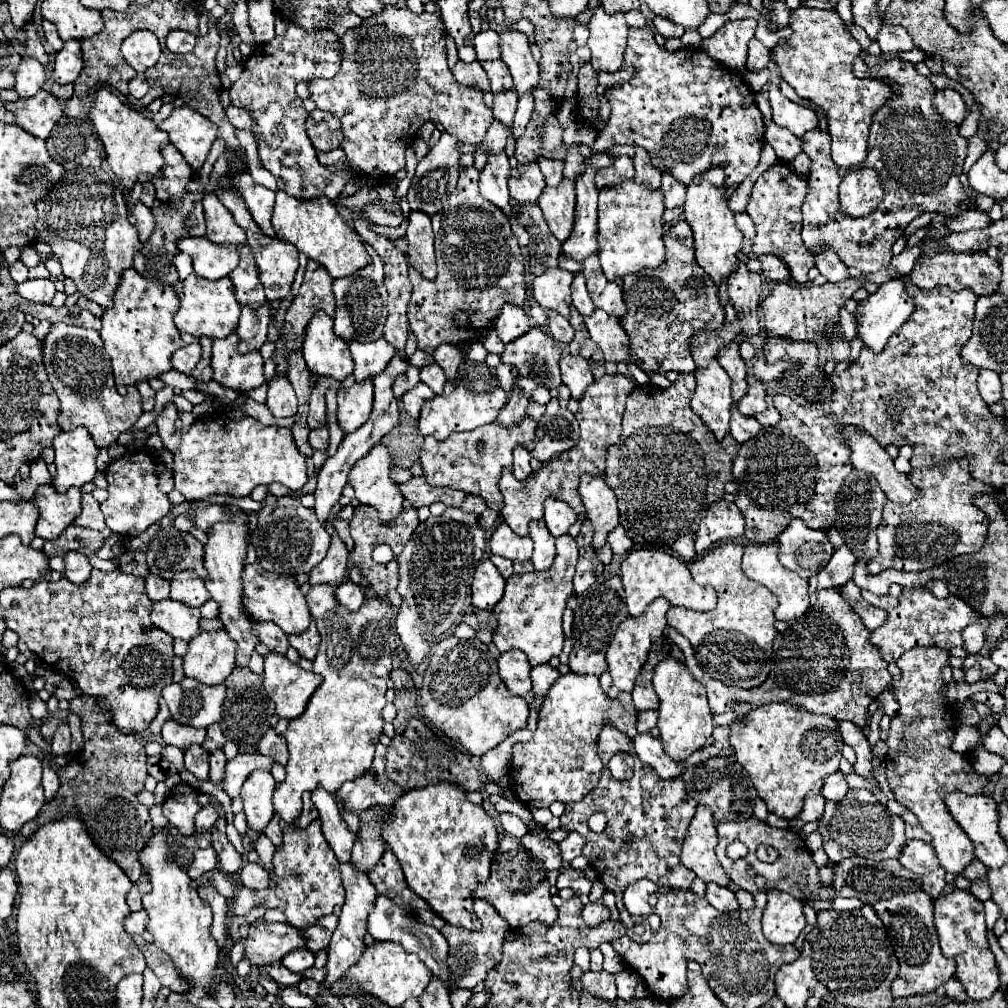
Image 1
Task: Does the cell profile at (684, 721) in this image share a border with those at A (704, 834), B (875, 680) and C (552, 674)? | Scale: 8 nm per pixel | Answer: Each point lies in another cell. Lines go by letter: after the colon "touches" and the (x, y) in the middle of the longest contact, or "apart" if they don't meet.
A: apart
B: touches (708, 702)
C: apart

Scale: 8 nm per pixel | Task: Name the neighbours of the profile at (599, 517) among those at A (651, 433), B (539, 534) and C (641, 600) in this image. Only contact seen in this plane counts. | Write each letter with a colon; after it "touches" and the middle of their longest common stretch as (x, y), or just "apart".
A: touches (615, 498)
B: apart
C: apart

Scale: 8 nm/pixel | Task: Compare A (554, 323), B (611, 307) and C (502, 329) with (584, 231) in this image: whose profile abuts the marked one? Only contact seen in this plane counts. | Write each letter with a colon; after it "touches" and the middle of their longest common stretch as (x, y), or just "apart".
A: apart
B: touches (588, 256)
C: apart

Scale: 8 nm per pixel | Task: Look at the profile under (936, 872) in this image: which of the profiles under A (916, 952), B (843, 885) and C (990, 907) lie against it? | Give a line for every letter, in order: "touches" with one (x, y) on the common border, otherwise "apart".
A: touches (926, 893)
B: touches (911, 872)
C: apart

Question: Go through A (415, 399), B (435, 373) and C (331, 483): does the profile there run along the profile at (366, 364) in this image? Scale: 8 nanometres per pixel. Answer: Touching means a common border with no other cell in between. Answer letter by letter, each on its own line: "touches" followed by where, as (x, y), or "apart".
A: apart
B: apart
C: touches (384, 368)

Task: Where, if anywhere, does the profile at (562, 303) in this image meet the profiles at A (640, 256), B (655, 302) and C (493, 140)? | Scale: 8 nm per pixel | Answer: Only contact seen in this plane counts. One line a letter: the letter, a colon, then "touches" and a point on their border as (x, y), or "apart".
A: apart
B: apart
C: apart

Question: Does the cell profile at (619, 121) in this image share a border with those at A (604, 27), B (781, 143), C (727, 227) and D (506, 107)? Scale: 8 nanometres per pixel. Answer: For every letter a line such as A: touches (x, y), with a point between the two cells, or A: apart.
A: touches (625, 47)
B: touches (764, 133)
C: touches (707, 171)
D: apart

